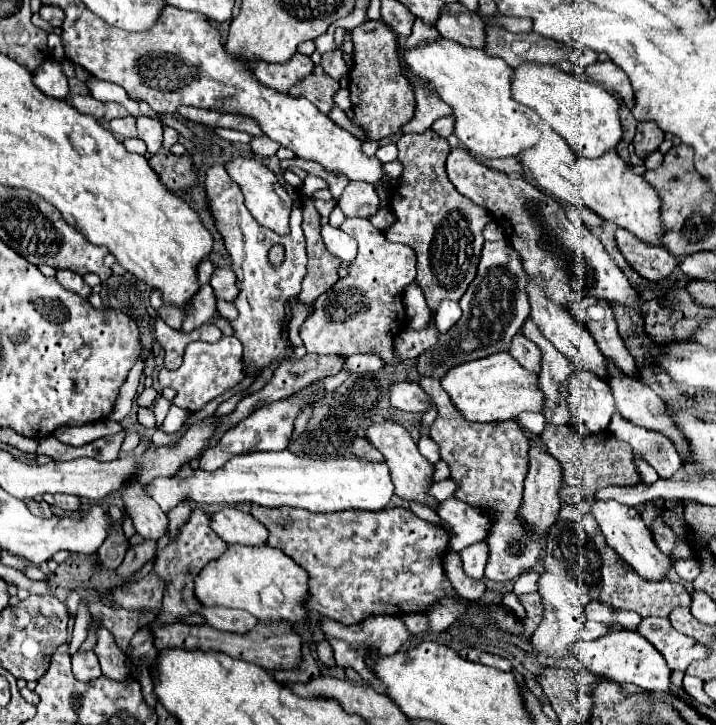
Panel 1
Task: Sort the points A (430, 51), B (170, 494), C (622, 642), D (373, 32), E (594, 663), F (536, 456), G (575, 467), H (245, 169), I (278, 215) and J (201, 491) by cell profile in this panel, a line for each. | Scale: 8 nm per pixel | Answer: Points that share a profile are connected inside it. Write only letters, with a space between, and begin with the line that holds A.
A
B J
C E
D
F
G
H I

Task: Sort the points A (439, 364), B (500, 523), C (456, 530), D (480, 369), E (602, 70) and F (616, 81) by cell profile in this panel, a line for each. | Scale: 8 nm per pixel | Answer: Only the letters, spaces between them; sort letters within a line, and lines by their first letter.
A
B
C
D
E F

